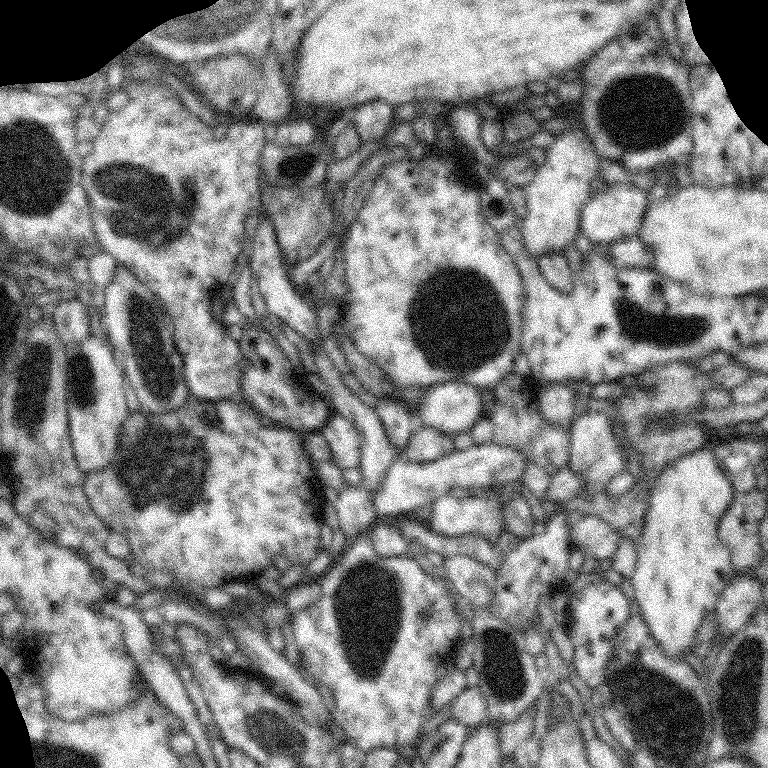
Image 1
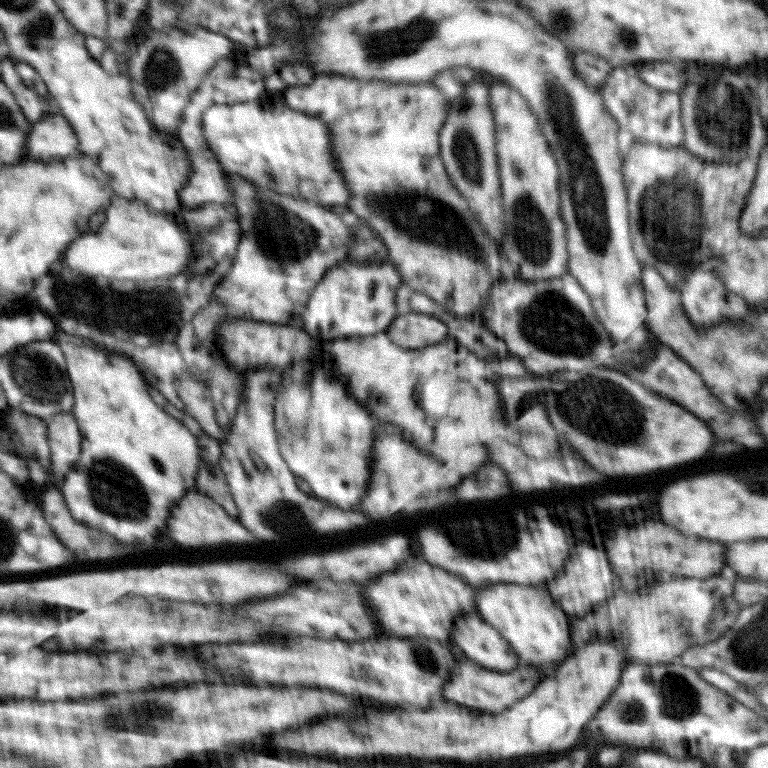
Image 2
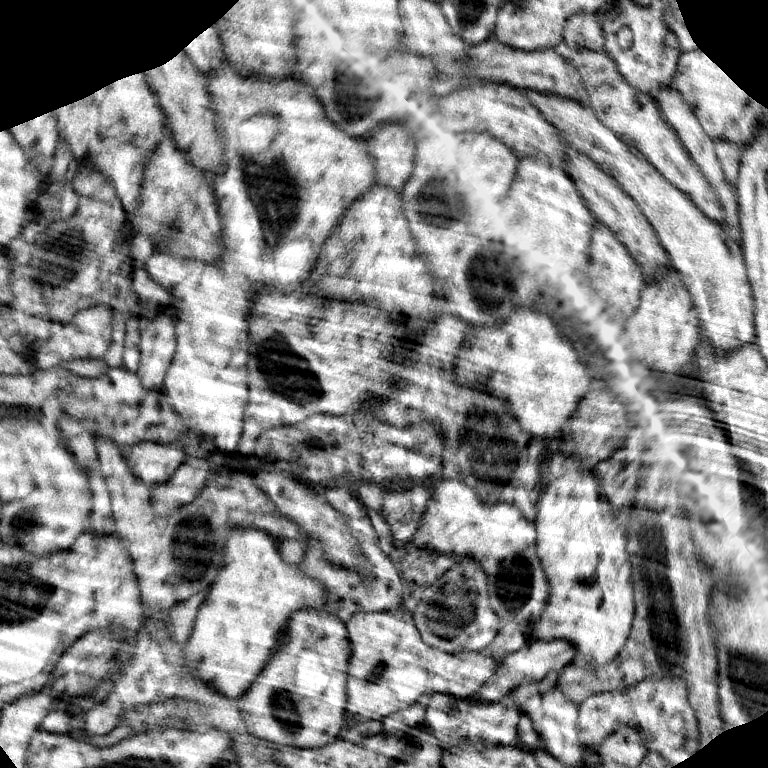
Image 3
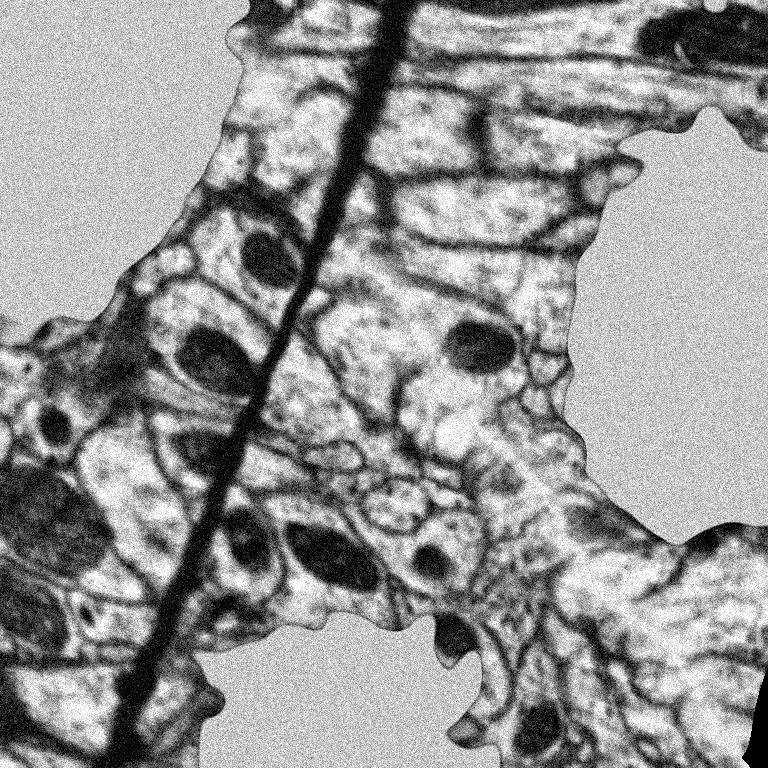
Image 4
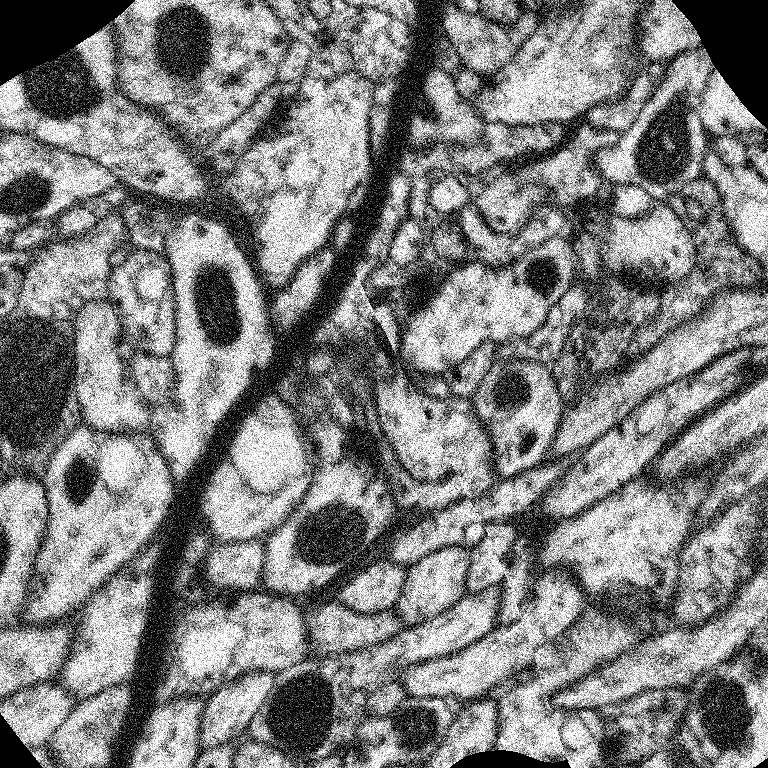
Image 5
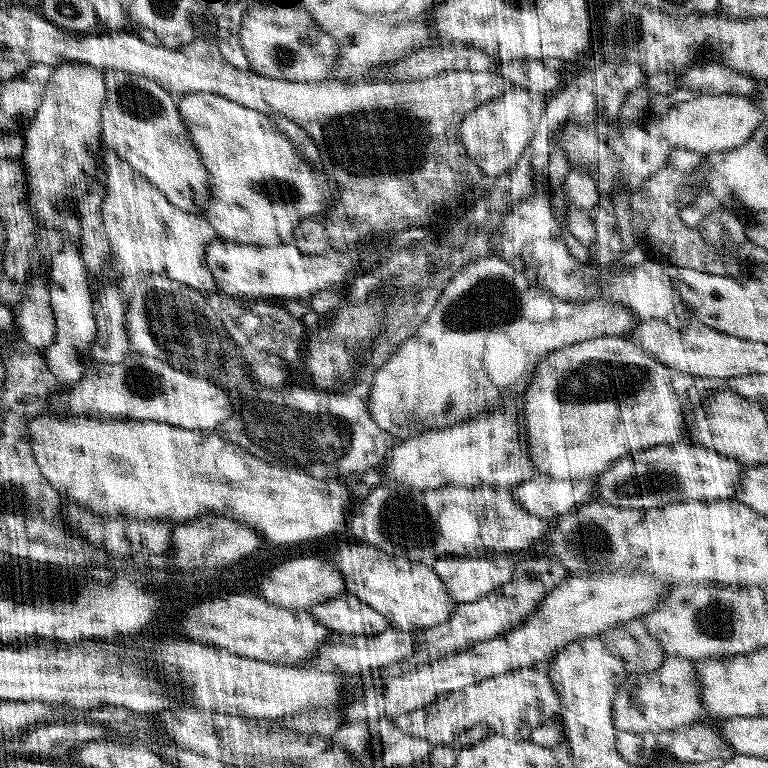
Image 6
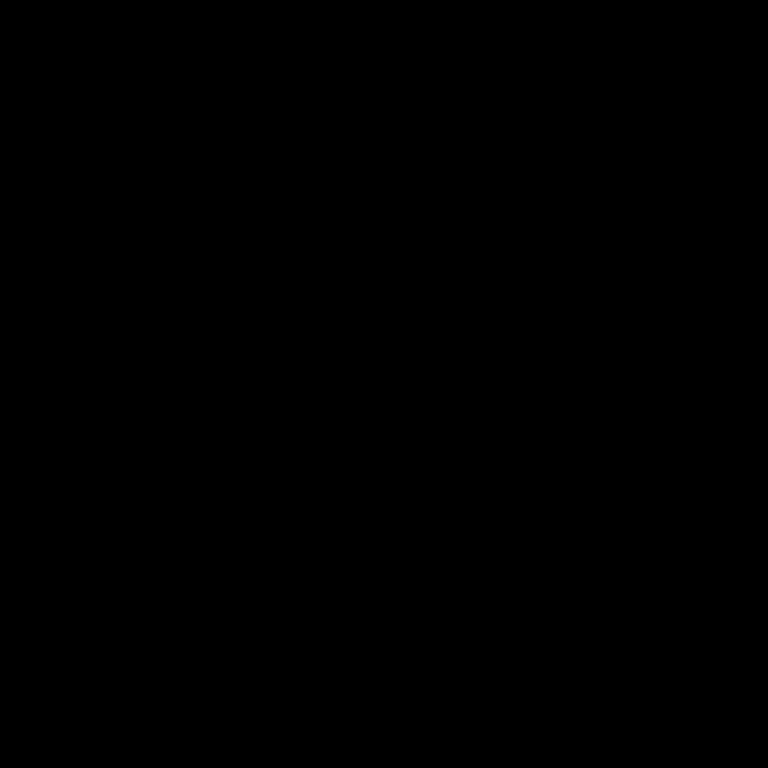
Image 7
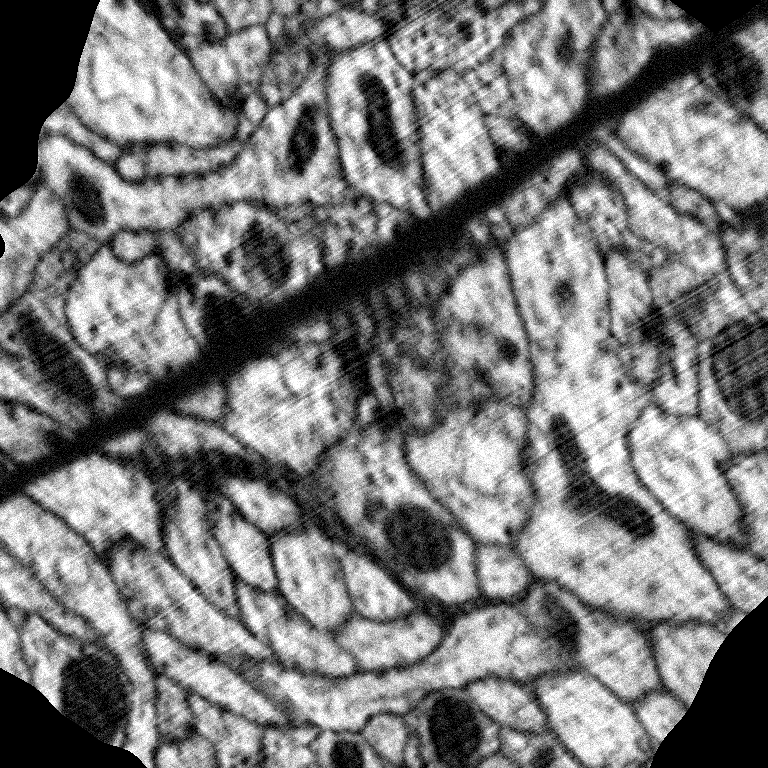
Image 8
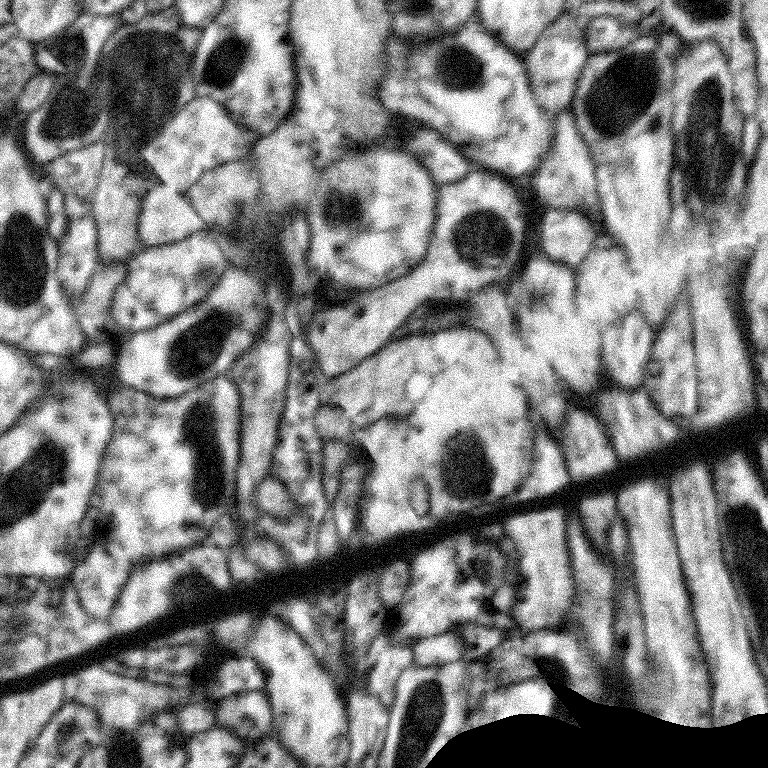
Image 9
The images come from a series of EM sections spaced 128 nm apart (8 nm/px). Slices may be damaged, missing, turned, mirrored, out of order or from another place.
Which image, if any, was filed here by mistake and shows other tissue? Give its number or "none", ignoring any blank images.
1

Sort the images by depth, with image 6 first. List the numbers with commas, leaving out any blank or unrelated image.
6, 3, 8, 5, 9, 4, 2

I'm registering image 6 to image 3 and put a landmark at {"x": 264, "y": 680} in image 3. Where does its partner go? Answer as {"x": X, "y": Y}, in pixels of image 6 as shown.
{"x": 195, "y": 119}

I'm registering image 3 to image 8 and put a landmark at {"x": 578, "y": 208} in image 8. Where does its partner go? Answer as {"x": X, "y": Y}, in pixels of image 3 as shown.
{"x": 162, "y": 449}

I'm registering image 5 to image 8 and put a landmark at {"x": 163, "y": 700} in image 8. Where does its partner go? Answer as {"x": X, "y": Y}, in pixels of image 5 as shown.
{"x": 648, "y": 710}

